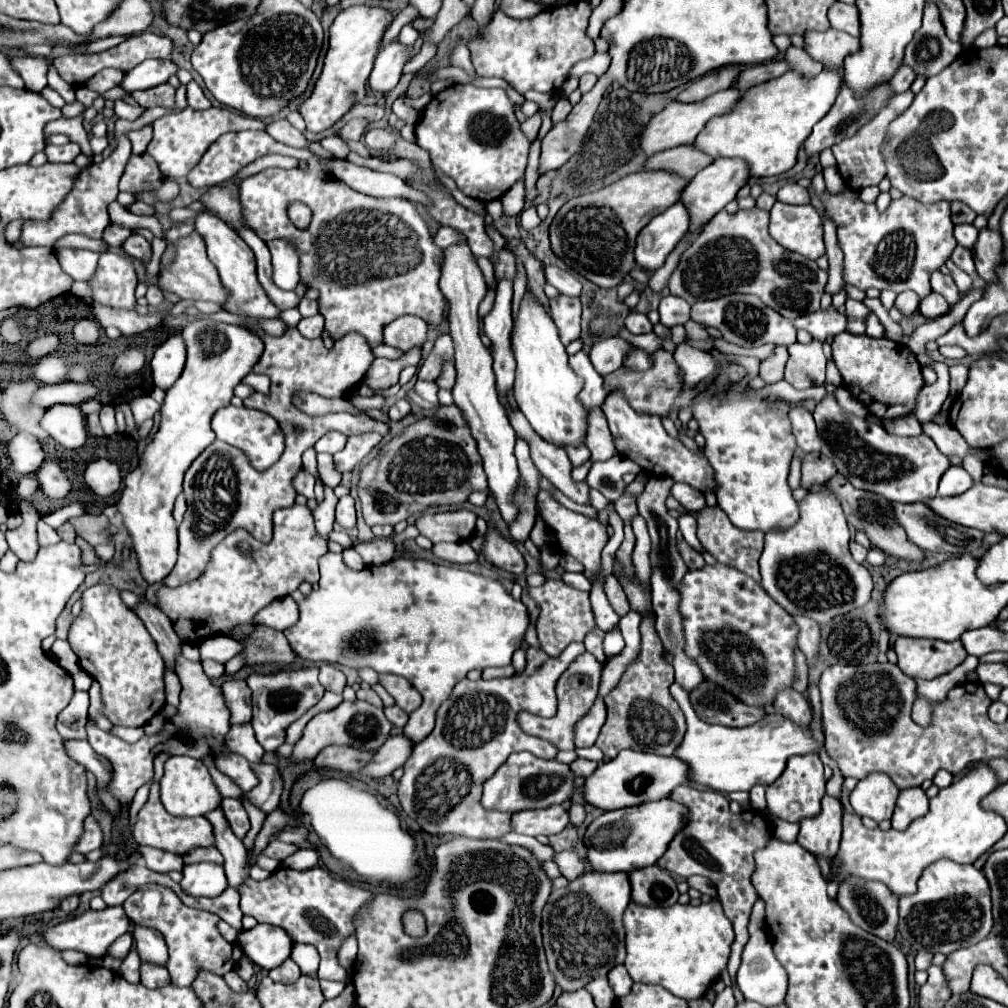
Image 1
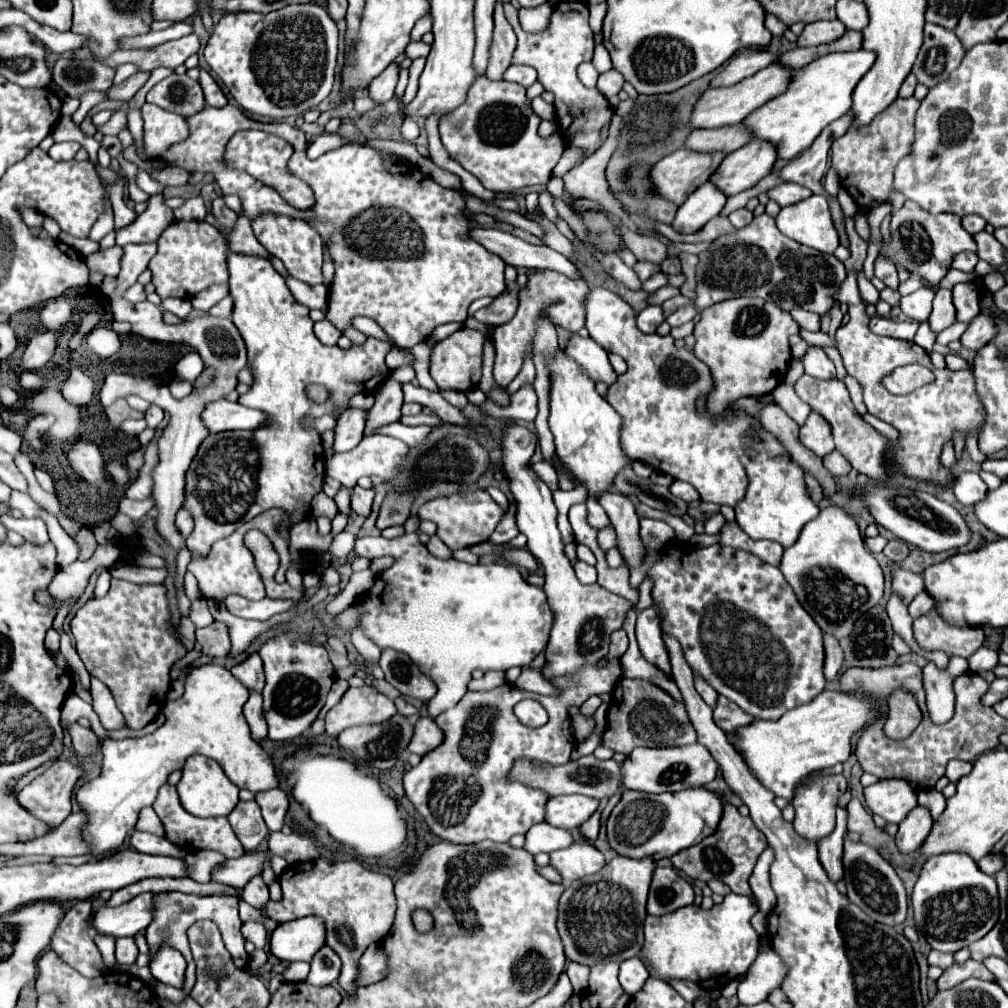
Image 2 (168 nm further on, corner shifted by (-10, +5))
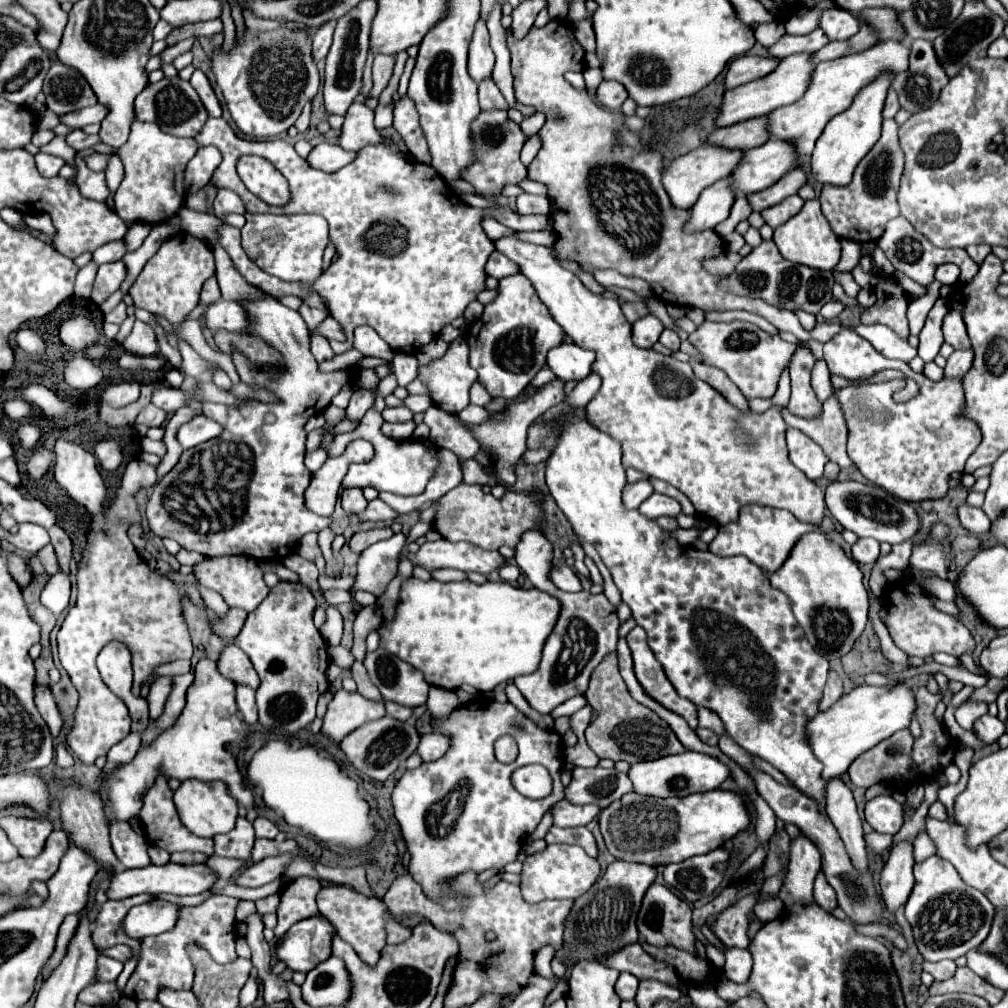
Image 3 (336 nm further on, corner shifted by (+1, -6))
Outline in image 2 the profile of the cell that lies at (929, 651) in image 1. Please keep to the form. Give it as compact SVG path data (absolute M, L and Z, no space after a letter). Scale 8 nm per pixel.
M931 609L925 615L917 617L913 621L913 633L923 649L939 649L945 651L949 657L959 655L965 659L975 653L985 641L985 633L981 627L951 625L943 621L937 609Z

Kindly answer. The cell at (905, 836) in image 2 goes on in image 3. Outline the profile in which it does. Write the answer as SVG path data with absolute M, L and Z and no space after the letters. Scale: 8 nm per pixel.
M898 842L892 846L888 860L882 870L880 888L882 898L888 906L888 910L896 910L900 904L904 904L912 892L914 886L914 858L912 858L912 844L910 842Z

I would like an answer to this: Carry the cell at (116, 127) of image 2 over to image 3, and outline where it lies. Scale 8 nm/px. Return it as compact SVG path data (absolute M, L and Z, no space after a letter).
M72 130L72 132L66 136L66 142L68 142L76 152L80 152L80 150L86 150L86 148L92 148L92 146L100 144L102 140L100 140L98 134L96 134L96 136L88 136L88 134L84 134L82 130Z

